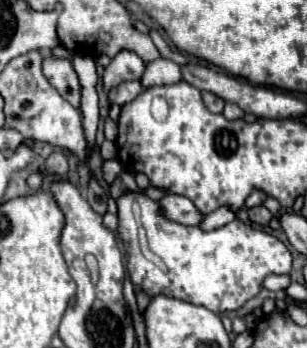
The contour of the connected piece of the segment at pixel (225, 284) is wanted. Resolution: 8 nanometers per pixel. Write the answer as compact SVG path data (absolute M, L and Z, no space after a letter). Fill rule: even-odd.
M127 192L117 200L119 206L119 238L127 252L125 264L131 276L131 282L143 288L149 296L165 294L165 296L181 296L191 304L203 306L215 314L223 314L229 310L241 308L249 298L259 294L261 282L269 274L289 274L291 270L291 254L281 240L261 230L255 230L241 220L233 220L217 230L203 232L199 226L183 226L179 222L171 222L159 214L159 204L147 198L141 192Z

